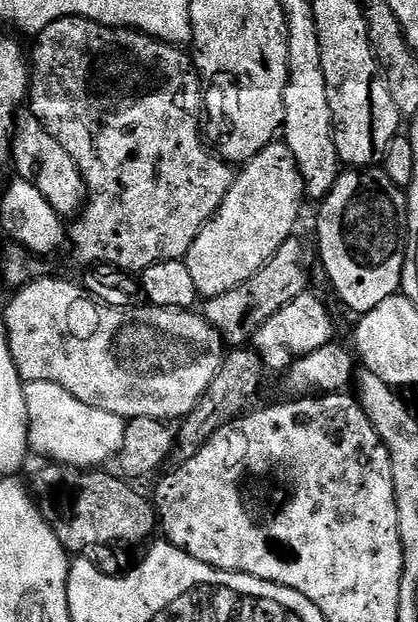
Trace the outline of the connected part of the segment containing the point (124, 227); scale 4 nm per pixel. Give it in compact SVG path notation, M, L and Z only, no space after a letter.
M65 17L56 19L44 31L33 38L34 50L28 53L30 66L30 91L28 94L28 109L44 123L44 127L72 155L76 167L80 167L80 175L86 184L88 200L80 214L82 221L75 220L68 229L68 241L74 244L74 257L83 267L95 265L114 265L127 271L141 271L152 267L161 261L176 261L185 258L188 247L200 235L200 231L214 212L224 203L224 197L234 183L235 170L223 161L217 153L211 151L204 140L204 106L202 103L202 79L194 67L194 58L185 48L170 45L155 37L142 33L139 29L117 29L115 25L101 25L83 17Z

